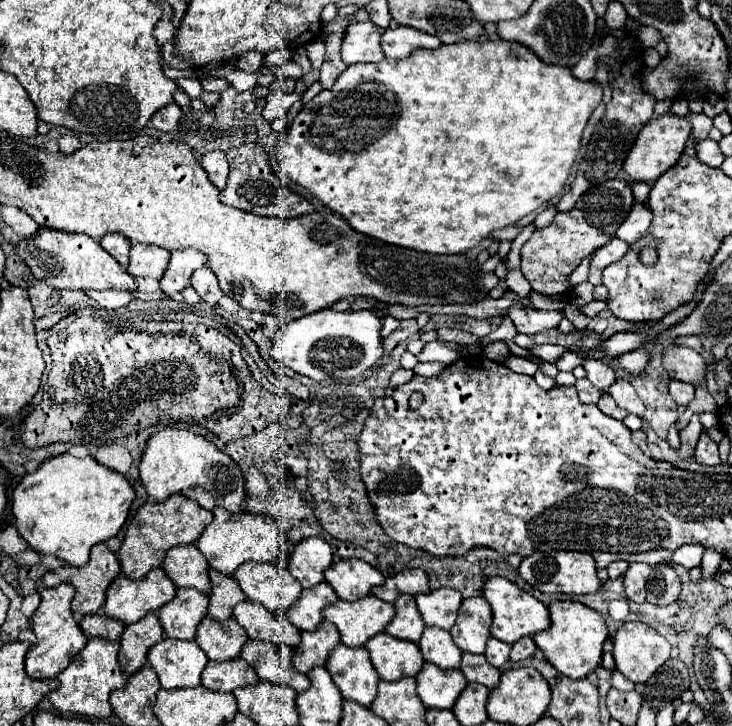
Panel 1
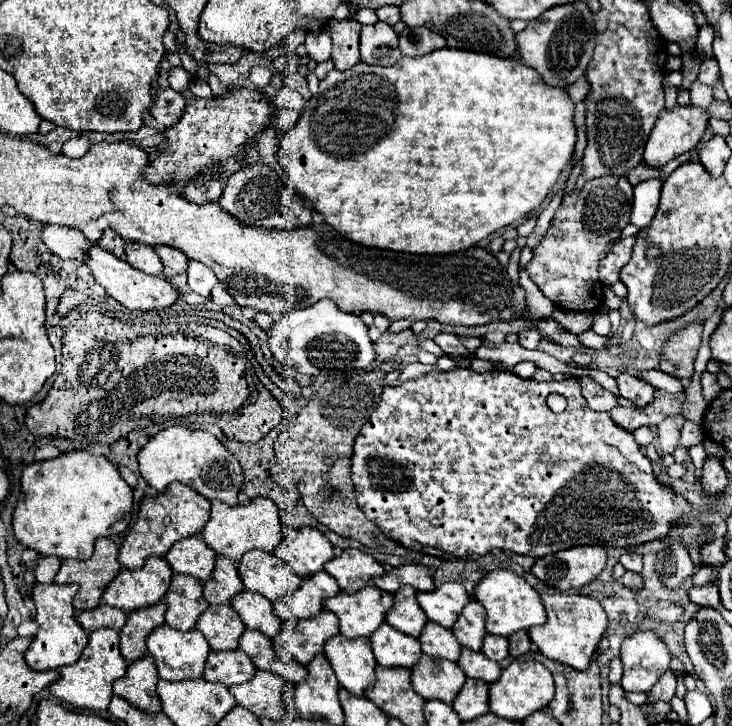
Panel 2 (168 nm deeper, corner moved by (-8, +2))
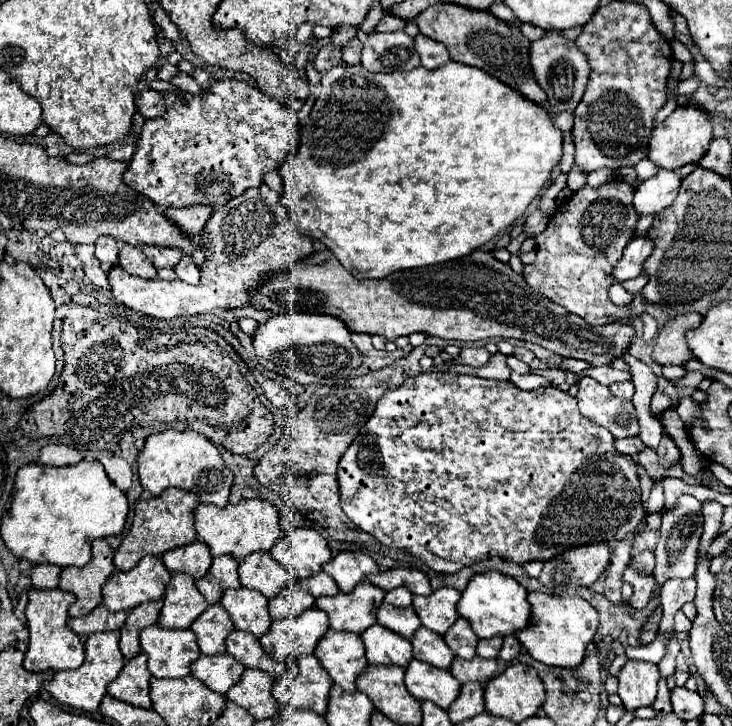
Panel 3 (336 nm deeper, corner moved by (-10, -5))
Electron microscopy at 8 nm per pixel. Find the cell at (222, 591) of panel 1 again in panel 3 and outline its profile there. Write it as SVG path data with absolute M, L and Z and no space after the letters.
M231 555L213 557L213 565L211 565L209 573L197 581L197 589L201 591L201 595L205 597L205 601L209 605L219 603L227 589L241 587L239 577L237 577L237 565L239 565L239 561L235 561Z

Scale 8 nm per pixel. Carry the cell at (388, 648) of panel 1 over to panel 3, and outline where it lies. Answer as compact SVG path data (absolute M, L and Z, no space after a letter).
M379 623L375 627L369 627L361 637L367 649L367 661L373 665L407 667L413 659L411 641L403 639L401 635L395 635Z

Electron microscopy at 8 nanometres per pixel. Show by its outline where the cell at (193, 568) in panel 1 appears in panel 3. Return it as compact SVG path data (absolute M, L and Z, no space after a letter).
M195 541L191 545L179 547L179 549L171 549L163 555L163 563L171 573L187 573L193 575L195 579L201 579L207 575L213 557L209 553L209 547L203 541Z

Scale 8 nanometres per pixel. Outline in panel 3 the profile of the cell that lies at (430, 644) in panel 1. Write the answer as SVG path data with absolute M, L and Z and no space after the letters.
M419 627L415 631L415 637L411 639L413 645L413 657L425 663L431 663L441 669L449 669L453 661L453 653L449 651L447 643L443 643L443 637L427 627Z

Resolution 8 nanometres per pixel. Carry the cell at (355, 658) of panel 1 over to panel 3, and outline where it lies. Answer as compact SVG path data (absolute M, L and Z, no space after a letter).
M327 631L327 635L317 643L315 657L321 661L333 683L337 683L343 691L355 693L355 681L359 675L367 671L365 645L359 635L335 633Z

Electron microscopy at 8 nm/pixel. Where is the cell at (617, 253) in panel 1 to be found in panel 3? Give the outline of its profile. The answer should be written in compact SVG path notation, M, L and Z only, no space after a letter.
M647 237L631 239L631 243L623 251L623 257L615 265L611 277L617 283L637 277L643 271L643 259L647 259L647 255L651 255L651 241Z

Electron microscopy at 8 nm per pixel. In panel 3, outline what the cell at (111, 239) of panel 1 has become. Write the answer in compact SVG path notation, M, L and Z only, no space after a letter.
M99 237L97 243L95 243L95 257L99 261L117 265L117 261L119 261L119 249L115 245L115 239L111 239L111 237Z

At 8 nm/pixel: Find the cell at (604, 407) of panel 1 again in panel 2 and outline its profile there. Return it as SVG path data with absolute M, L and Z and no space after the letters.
M615 408L609 412L613 424L617 424L619 428L627 430L627 432L635 432L641 426L651 426L647 414L643 410L631 410L631 408Z

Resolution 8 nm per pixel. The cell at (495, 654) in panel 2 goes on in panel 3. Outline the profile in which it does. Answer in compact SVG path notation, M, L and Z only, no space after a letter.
M491 637L491 639L479 639L477 645L477 655L485 659L497 659L501 651L501 637Z

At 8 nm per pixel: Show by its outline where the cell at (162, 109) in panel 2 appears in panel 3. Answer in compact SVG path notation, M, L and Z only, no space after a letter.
M147 89L141 93L141 97L137 99L137 111L145 117L145 119L157 119L167 111L167 103L165 97L153 89Z

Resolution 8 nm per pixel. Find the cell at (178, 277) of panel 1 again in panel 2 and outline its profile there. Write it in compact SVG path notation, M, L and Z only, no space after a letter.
M153 246L153 250L161 256L163 272L165 272L165 276L167 276L167 278L177 276L179 272L185 272L185 270L187 270L189 258L187 258L181 250L171 248L171 246Z

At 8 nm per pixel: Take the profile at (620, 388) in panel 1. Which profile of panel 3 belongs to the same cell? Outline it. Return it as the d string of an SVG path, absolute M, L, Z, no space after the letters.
M625 381L625 383L613 383L613 385L609 385L609 389L611 389L611 393L613 393L615 397L627 399L627 401L631 401L631 397L633 397L633 393L635 393L635 387L633 387L631 381Z

